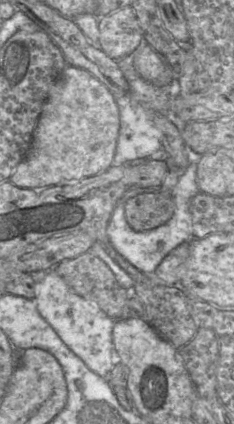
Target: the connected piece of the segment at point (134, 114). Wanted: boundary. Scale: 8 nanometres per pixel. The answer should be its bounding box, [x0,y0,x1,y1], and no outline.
[112,54,176,166]

